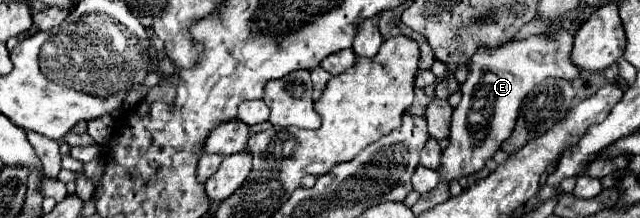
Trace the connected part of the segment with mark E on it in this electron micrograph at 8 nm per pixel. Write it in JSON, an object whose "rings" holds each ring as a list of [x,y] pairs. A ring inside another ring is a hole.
{"rings":[[[562,31],[550,39],[546,39],[546,35],[530,35],[524,41],[510,41],[496,49],[478,49],[468,63],[468,79],[460,89],[462,101],[452,115],[450,145],[442,153],[442,165],[438,167],[440,181],[458,181],[464,175],[484,169],[486,161],[492,159],[502,141],[510,137],[520,103],[534,85],[546,77],[572,81],[580,75],[578,67],[570,63],[572,39],[570,33]]]}

